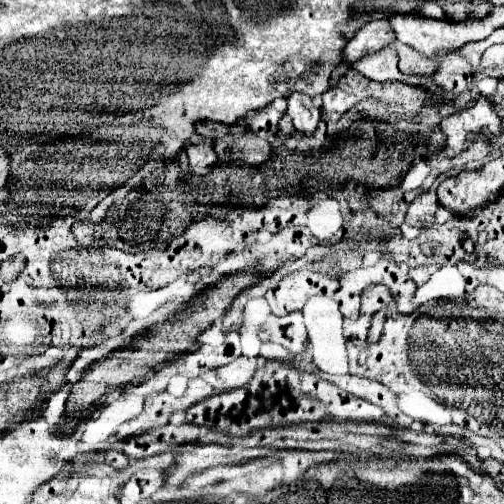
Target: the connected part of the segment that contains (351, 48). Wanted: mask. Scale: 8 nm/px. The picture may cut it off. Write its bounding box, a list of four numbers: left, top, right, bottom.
[345,19,395,63]

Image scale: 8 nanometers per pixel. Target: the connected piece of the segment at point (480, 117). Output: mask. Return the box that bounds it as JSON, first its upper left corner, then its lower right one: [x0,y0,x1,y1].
[441,95,501,157]

